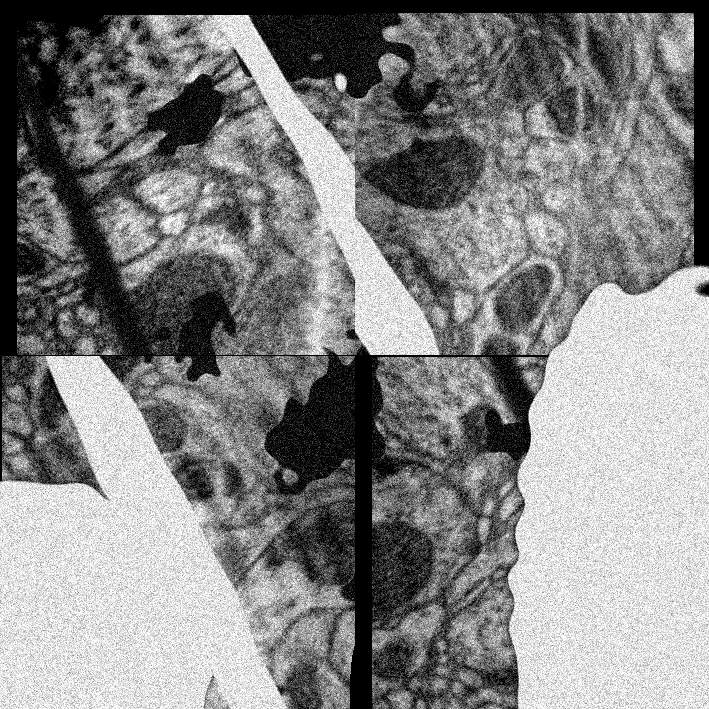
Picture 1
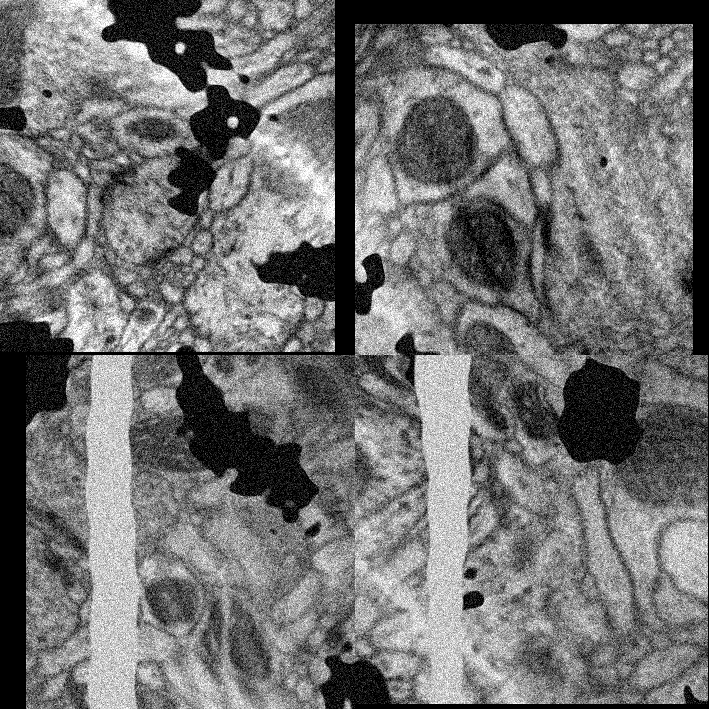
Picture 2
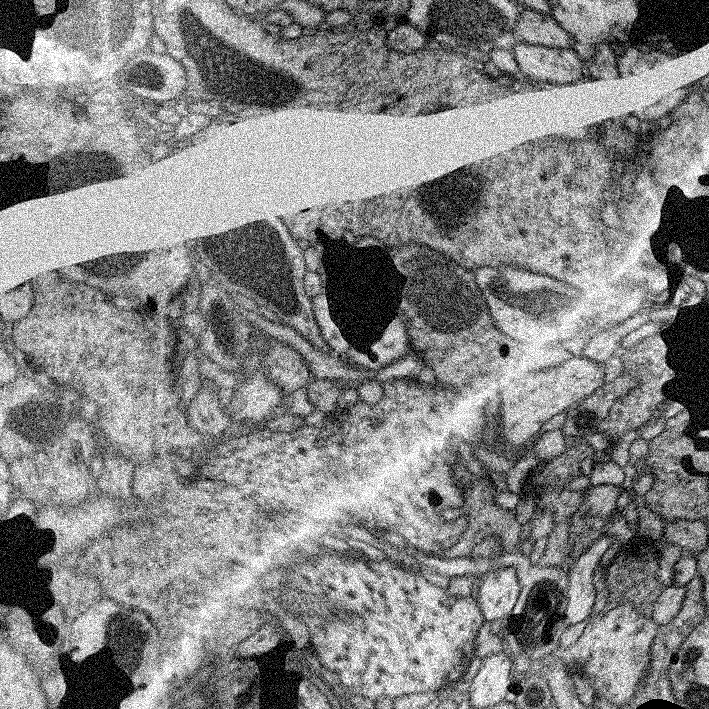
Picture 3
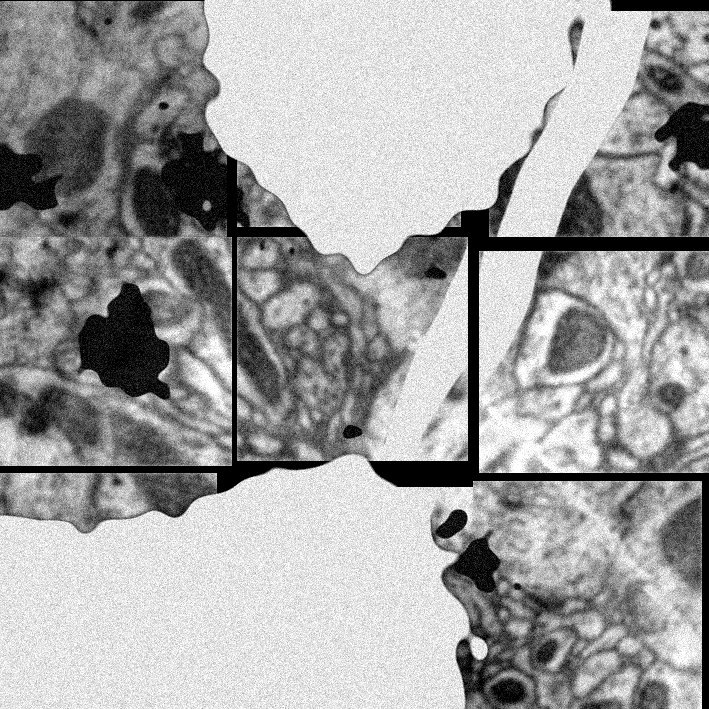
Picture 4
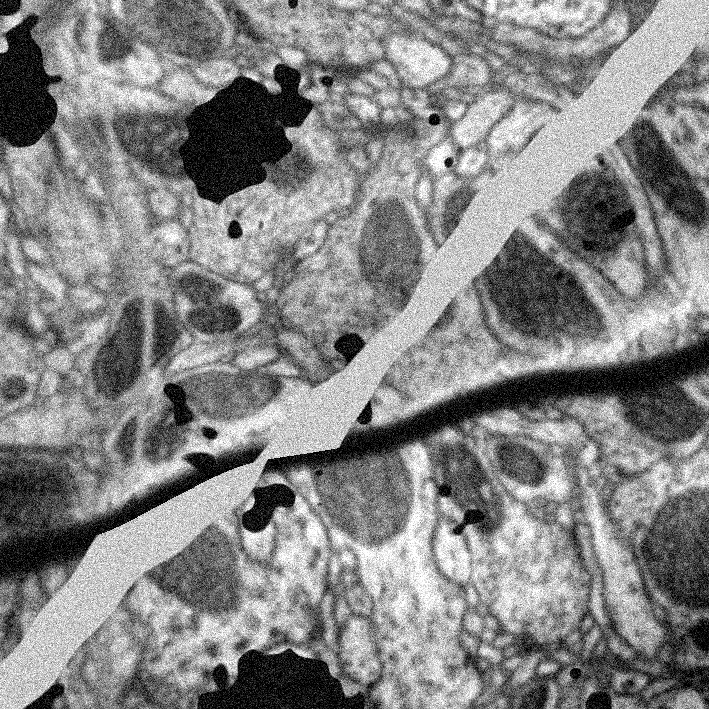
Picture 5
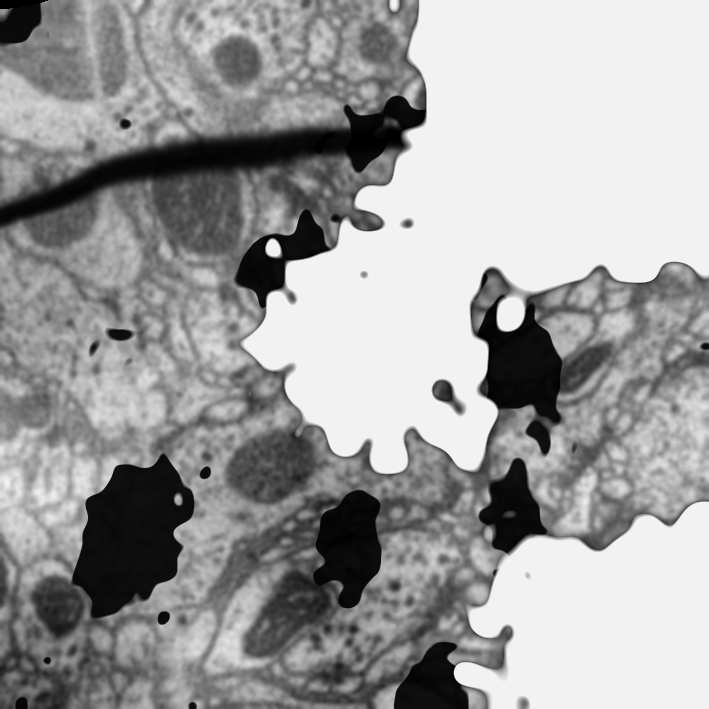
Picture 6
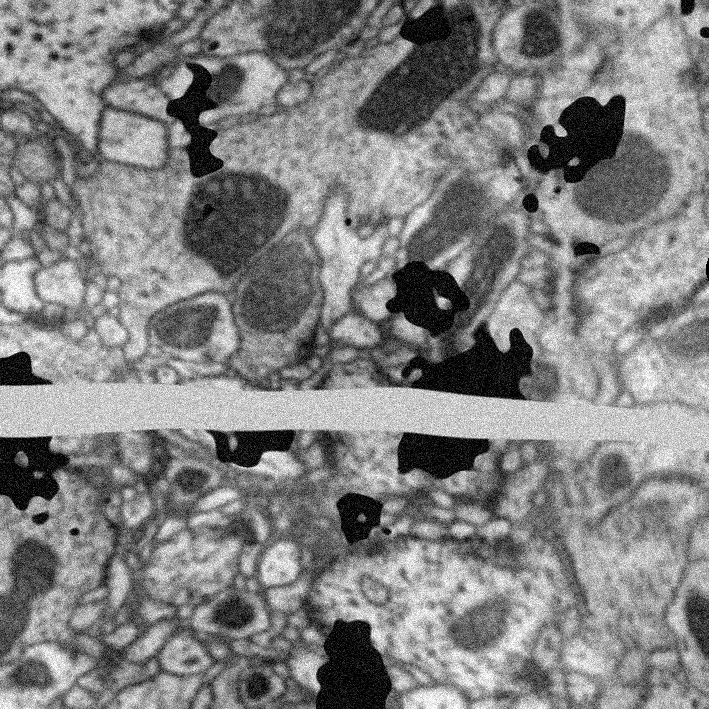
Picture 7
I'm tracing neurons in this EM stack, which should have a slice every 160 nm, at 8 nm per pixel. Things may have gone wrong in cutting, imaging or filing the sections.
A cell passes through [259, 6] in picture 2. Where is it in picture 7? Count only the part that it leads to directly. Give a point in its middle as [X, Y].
[342, 259]

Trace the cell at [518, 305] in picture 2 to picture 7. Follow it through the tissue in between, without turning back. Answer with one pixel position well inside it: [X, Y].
[387, 115]

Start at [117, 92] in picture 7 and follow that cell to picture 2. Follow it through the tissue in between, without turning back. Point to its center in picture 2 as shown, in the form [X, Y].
[524, 120]

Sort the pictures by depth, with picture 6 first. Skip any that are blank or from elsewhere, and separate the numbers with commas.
6, 3, 7, 4, 1, 5, 2

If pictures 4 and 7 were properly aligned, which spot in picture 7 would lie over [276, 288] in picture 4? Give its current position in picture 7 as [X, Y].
[394, 335]

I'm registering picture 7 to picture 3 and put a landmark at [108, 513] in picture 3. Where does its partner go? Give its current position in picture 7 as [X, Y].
[635, 466]

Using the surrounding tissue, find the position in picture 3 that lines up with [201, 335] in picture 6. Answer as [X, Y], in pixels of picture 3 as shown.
[230, 354]

